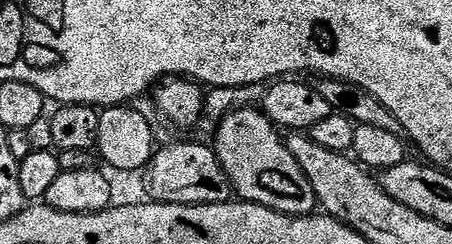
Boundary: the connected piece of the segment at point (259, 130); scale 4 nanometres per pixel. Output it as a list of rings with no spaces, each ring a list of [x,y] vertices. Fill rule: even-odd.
[[[259,107],[240,108],[237,112],[230,113],[221,122],[220,129],[216,132],[214,151],[220,160],[222,170],[226,170],[226,174],[230,178],[233,193],[241,201],[249,204],[261,204],[287,216],[310,216],[317,211],[316,195],[310,186],[310,178],[306,178],[306,174],[302,174],[298,162],[294,162],[294,154],[290,154],[285,137]]]

